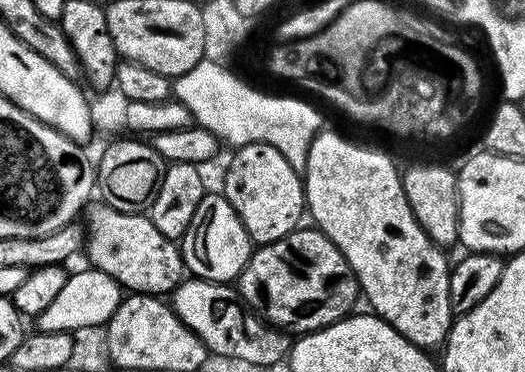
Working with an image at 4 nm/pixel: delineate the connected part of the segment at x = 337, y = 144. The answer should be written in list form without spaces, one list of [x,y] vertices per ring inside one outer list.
[[[317,132],[309,147],[308,163],[303,169],[304,200],[307,212],[312,213],[315,228],[324,230],[350,263],[359,288],[368,296],[375,316],[393,325],[407,341],[415,345],[445,344],[448,330],[452,328],[454,314],[448,294],[450,262],[444,258],[445,250],[428,238],[428,233],[412,213],[404,194],[401,170],[384,153],[376,149],[363,149],[347,141],[340,133]]]

